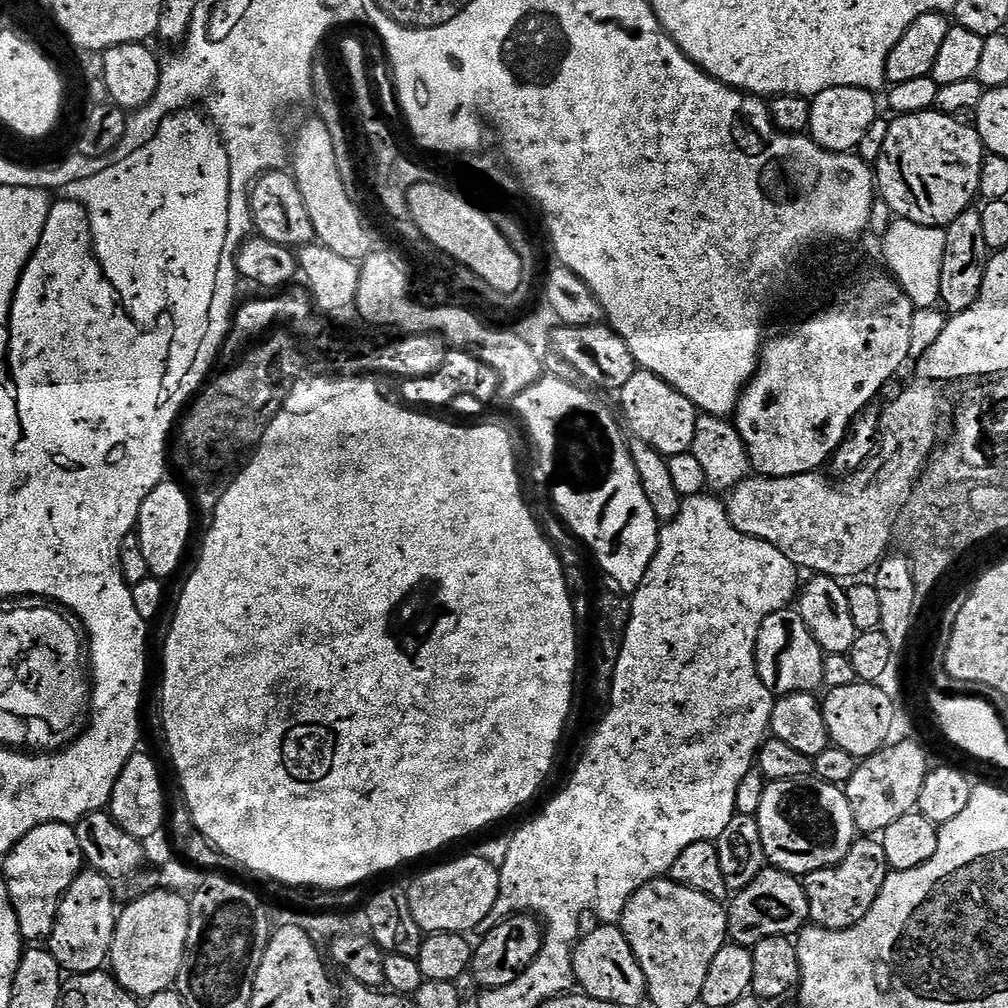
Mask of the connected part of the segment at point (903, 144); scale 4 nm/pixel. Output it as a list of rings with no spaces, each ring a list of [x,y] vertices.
[[[929,110],[909,116],[896,116],[889,123],[886,146],[882,146],[880,159],[874,165],[874,179],[879,195],[899,219],[947,229],[948,224],[958,218],[958,214],[973,207],[980,191],[986,149],[975,127],[971,123],[963,124],[962,121],[944,112]]]

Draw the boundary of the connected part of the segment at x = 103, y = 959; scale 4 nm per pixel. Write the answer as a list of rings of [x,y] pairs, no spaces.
[[[95,869],[81,871],[63,896],[56,924],[48,939],[48,949],[63,971],[73,975],[99,971],[109,959],[118,919],[111,879]]]

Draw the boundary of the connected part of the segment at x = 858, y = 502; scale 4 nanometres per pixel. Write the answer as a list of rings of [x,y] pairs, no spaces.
[[[916,382],[913,388],[908,388],[885,412],[879,413],[879,427],[882,429],[882,435],[878,440],[878,451],[868,461],[864,467],[857,469],[852,475],[849,475],[843,482],[845,484],[835,484],[832,480],[820,476],[819,471],[807,472],[806,474],[798,474],[797,476],[773,476],[771,478],[747,478],[733,489],[726,500],[728,509],[728,517],[730,522],[734,522],[734,526],[742,534],[750,534],[750,538],[758,538],[762,542],[770,542],[770,546],[778,546],[778,550],[782,550],[782,554],[786,554],[786,558],[790,558],[790,562],[794,562],[797,569],[804,570],[809,568],[809,573],[819,574],[821,576],[831,576],[833,578],[845,578],[844,576],[856,576],[852,578],[860,578],[863,572],[871,573],[873,569],[879,565],[889,551],[888,543],[892,540],[892,531],[896,528],[896,519],[901,519],[902,513],[907,509],[909,500],[912,499],[912,491],[916,489],[917,481],[921,479],[922,473],[926,465],[933,459],[934,453],[937,451],[936,444],[936,427],[940,424],[940,398],[942,402],[942,392],[940,396],[939,387],[933,386],[928,382]]]

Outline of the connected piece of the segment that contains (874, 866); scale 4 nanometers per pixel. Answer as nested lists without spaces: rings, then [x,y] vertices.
[[[876,838],[857,839],[856,845],[834,866],[826,870],[814,870],[803,877],[806,898],[810,902],[809,921],[815,927],[830,930],[846,930],[854,927],[866,914],[878,898],[882,886],[889,874],[888,859],[883,843]]]

